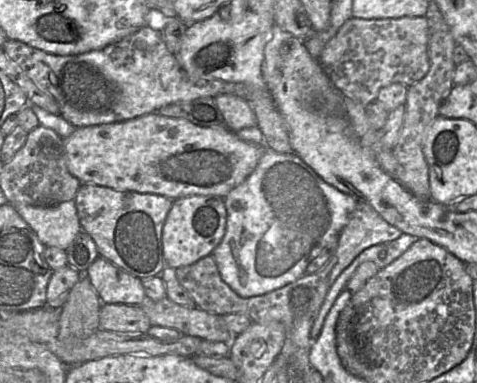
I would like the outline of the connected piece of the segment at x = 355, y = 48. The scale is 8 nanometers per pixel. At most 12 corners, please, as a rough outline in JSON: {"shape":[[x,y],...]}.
{"shape":[[425,16],[350,17],[322,50],[363,104],[429,71]]}

